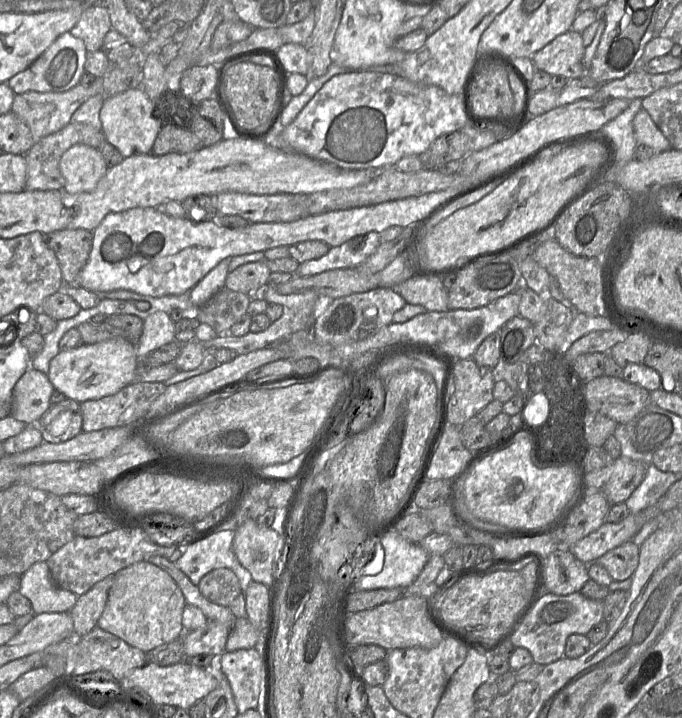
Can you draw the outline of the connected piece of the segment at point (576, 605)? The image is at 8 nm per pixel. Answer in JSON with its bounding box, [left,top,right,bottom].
[510,592,604,666]

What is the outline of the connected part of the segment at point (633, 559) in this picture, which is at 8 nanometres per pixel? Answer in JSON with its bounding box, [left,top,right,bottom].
[595,540,639,581]

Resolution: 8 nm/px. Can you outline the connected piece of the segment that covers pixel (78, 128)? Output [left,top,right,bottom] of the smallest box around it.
[25,122,106,191]

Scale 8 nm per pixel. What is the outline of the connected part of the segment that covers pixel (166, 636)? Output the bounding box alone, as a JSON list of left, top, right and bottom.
[97,561,186,652]

